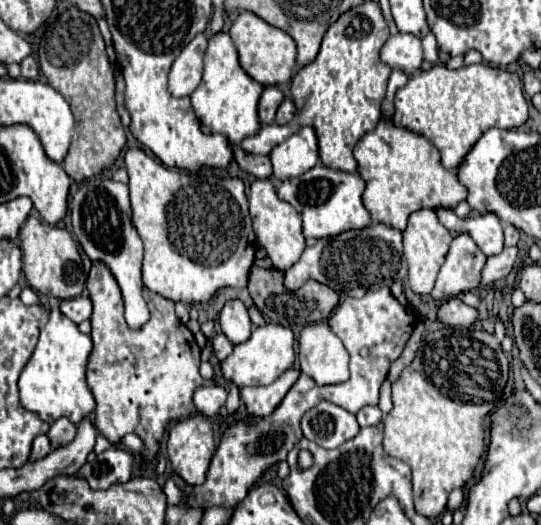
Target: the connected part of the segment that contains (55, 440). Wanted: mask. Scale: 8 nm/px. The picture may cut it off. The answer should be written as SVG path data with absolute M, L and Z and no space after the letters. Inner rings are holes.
M66 417L54 421L54 423L50 425L50 431L48 431L48 437L50 437L52 447L56 447L56 445L66 445L68 441L74 439L74 435L76 435L76 425L74 425L70 419L66 419Z

